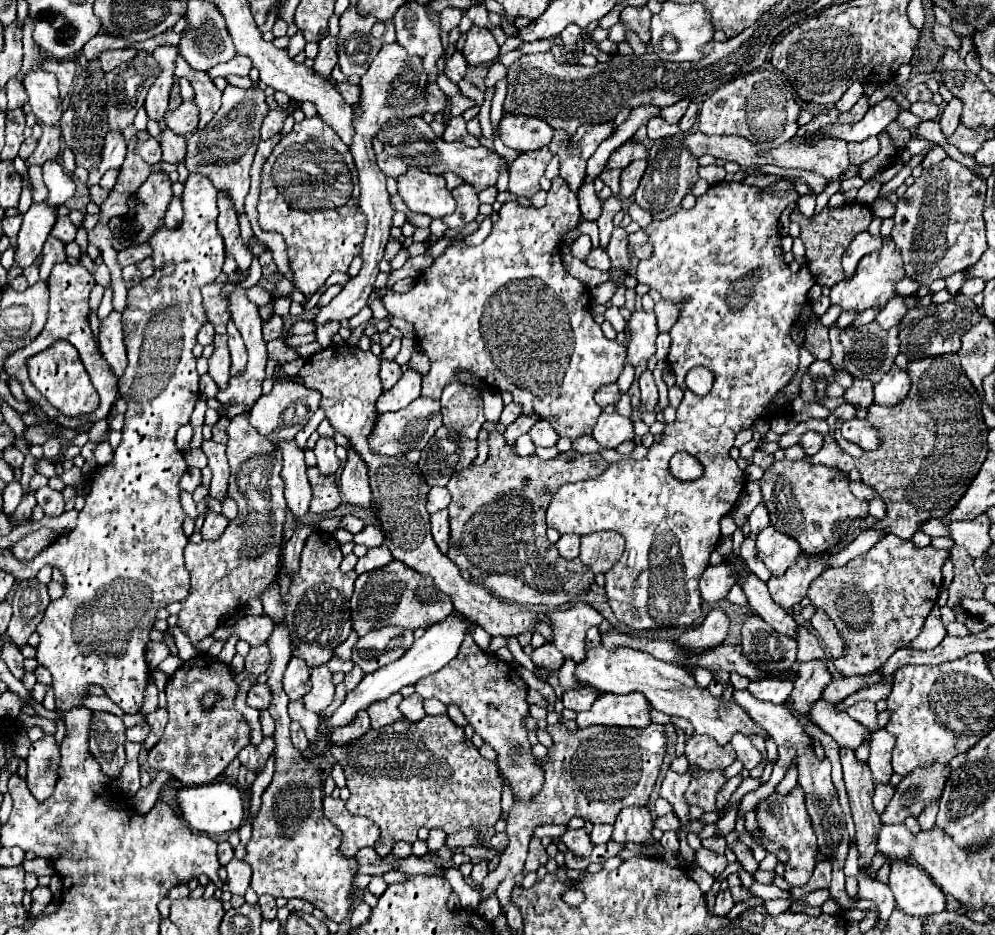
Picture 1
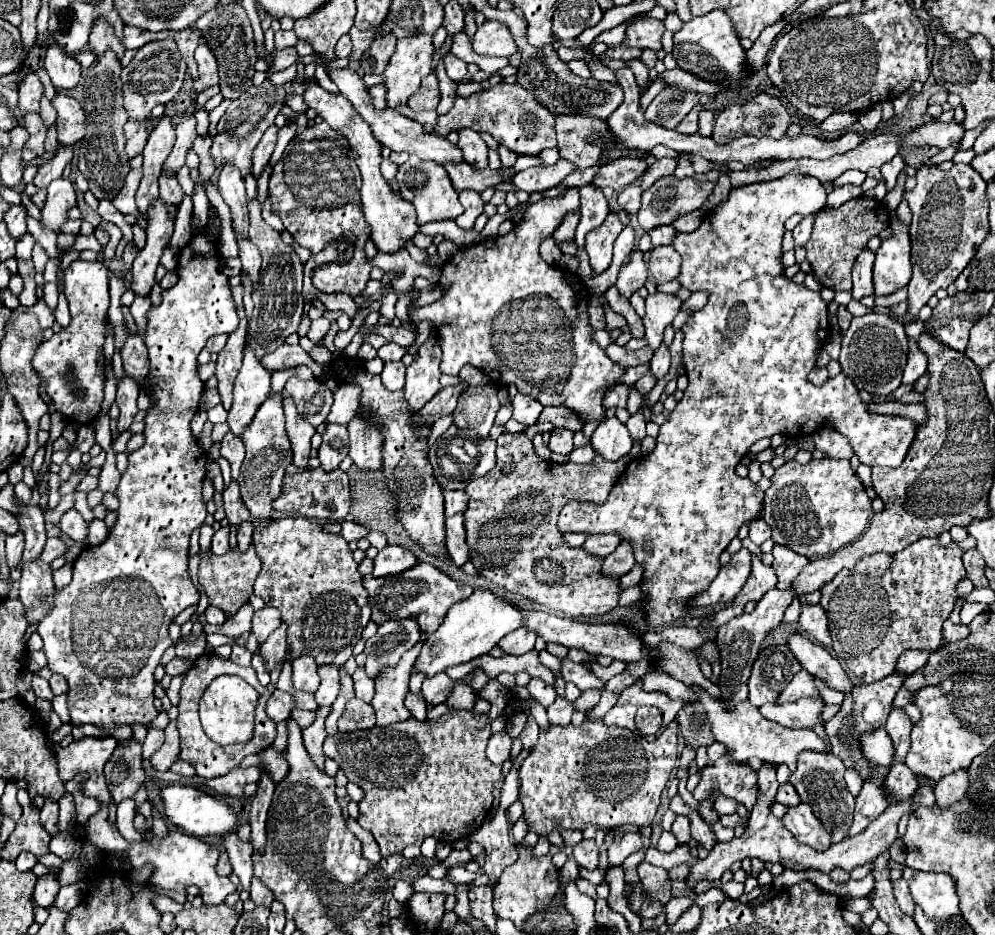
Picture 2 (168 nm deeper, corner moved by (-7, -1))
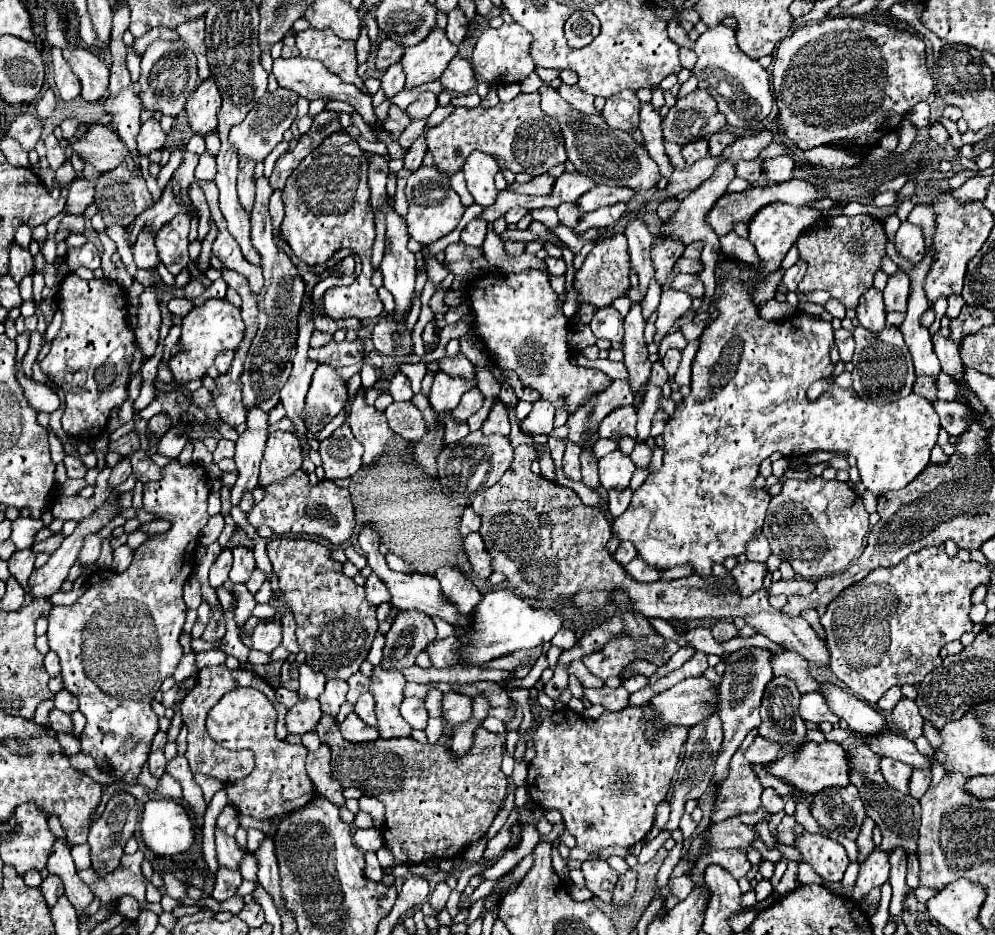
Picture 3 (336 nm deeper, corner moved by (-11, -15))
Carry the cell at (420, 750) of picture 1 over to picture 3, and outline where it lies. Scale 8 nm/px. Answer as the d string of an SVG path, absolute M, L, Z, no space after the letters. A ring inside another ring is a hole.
M322 715L316 733L332 747L332 775L342 787L356 787L368 797L376 797L386 807L386 823L382 829L384 847L394 855L396 865L414 865L428 859L454 859L460 857L472 843L482 839L502 807L508 793L508 777L502 773L500 763L504 757L504 737L484 727L474 731L472 749L466 755L456 755L440 743L422 745L412 737L376 739L368 743L344 741L338 725L330 715Z

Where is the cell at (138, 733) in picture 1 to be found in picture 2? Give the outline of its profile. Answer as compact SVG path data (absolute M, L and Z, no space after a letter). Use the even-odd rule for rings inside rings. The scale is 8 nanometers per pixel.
M156 727L148 729L146 741L144 741L144 745L142 745L142 749L144 749L144 751L142 751L144 761L150 761L152 753L154 753L156 749L160 749L160 747L162 747L162 743L164 743L164 731L160 731L160 729L156 729Z

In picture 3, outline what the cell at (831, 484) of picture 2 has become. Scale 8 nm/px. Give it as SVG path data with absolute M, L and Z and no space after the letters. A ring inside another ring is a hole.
M810 477L806 481L788 479L782 483L782 491L770 501L762 533L770 541L772 553L788 561L796 575L820 579L842 573L854 561L870 527L868 517L862 497L850 483L838 479L826 481L822 477Z

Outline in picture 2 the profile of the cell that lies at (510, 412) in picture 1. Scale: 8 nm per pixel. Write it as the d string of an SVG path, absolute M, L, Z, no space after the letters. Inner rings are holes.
M518 393L512 399L512 405L514 405L514 419L524 425L534 425L544 409L542 405L538 405L538 401L534 401L532 397L526 397L522 393Z

